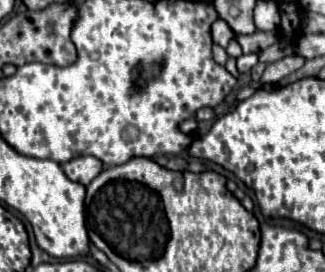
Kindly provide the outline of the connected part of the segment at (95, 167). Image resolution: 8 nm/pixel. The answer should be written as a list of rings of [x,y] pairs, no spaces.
[[[85,155],[75,157],[75,159],[67,161],[67,163],[63,163],[61,167],[63,167],[65,175],[67,175],[71,181],[81,183],[81,185],[91,183],[91,179],[95,179],[95,175],[99,175],[99,173],[103,171],[103,163],[101,163],[99,159],[95,159],[95,157],[85,157]]]

